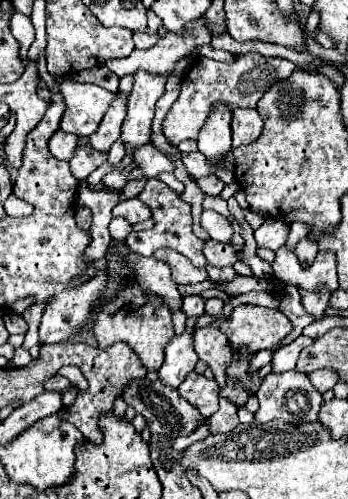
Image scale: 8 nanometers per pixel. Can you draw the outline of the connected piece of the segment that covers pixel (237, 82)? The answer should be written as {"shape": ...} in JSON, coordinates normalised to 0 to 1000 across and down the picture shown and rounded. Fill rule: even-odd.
{"shape":[[[741,104],[684,108],[672,128],[621,124],[603,116],[575,116],[523,156],[523,176],[511,200],[494,208],[471,236],[471,269],[477,277],[511,293],[523,281],[569,281],[580,253],[592,248],[592,232],[621,208],[649,208],[667,220],[678,216],[736,216],[747,192],[787,172],[787,164],[822,160],[851,140],[851,128],[816,116],[764,116]]]}

